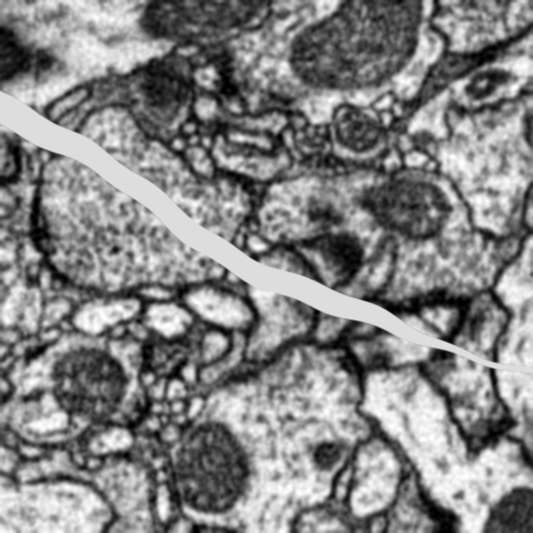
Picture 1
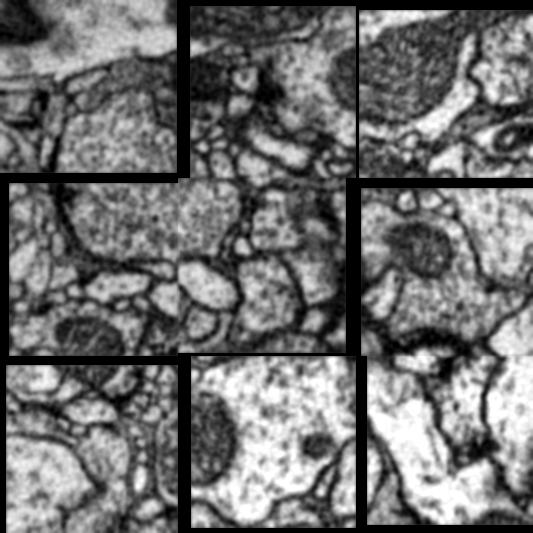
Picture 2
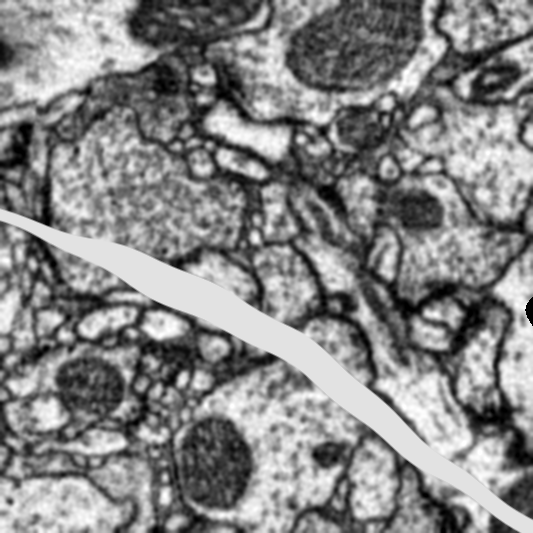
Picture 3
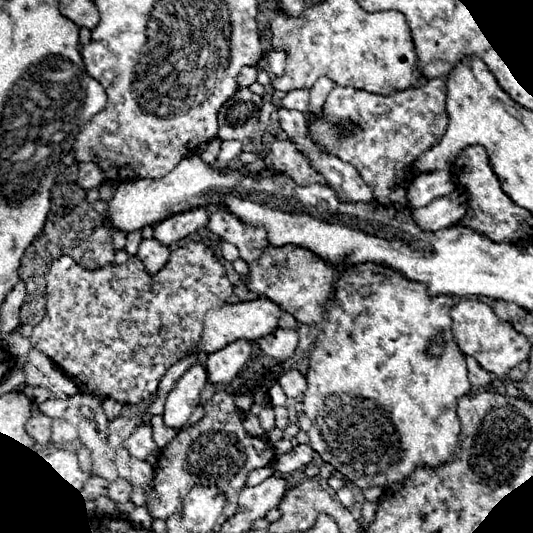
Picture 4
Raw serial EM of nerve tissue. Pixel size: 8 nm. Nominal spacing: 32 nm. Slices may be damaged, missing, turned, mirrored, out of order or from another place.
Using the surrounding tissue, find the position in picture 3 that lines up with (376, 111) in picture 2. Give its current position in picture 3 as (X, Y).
(350, 76)

